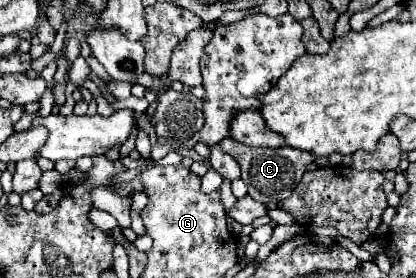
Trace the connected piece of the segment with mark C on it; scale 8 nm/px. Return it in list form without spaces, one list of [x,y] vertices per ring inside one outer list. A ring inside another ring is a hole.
[[[226,137],[224,141],[218,143],[222,151],[226,151],[228,155],[232,155],[240,167],[242,167],[242,181],[248,187],[248,195],[260,203],[278,203],[284,201],[284,197],[290,197],[292,191],[296,189],[296,185],[300,183],[306,165],[314,163],[316,157],[312,157],[312,153],[304,153],[302,149],[292,149],[288,145],[284,147],[276,147],[276,149],[268,149],[268,147],[248,147],[244,143],[234,141],[232,137]]]

